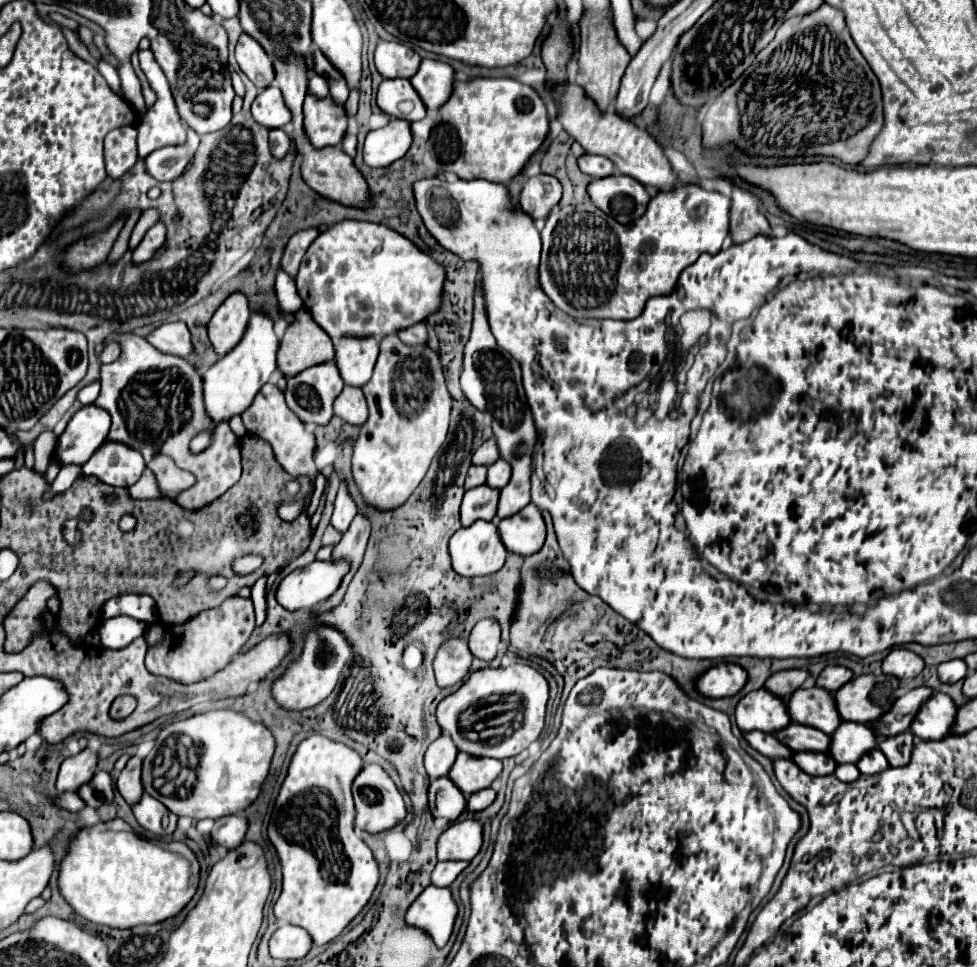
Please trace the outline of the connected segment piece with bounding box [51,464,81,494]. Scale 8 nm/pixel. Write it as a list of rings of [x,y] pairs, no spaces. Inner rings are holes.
[[[67,464],[67,466],[63,466],[61,472],[57,474],[55,482],[51,484],[51,492],[55,492],[55,494],[65,492],[79,474],[81,474],[81,466],[79,464]]]

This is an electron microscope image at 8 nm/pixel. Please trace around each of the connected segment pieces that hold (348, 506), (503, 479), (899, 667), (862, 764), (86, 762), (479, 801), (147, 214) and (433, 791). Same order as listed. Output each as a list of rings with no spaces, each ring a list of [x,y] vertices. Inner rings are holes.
[[[341,480],[341,486],[339,486],[339,492],[337,492],[337,500],[335,500],[335,510],[333,510],[333,518],[331,518],[331,524],[339,530],[339,532],[345,532],[353,520],[353,516],[357,514],[357,504],[353,500],[353,496],[349,494],[349,488],[347,488],[347,482]]]
[[[499,458],[487,470],[489,470],[487,472],[487,484],[493,486],[493,488],[503,488],[509,482],[509,478],[511,478],[511,466],[505,464],[503,458]]]
[[[895,648],[887,654],[887,658],[883,660],[883,672],[897,676],[897,678],[915,678],[921,674],[921,670],[925,668],[923,660],[919,660],[919,656],[915,656],[915,652],[905,650],[905,648]]]
[[[875,748],[875,750],[867,752],[865,756],[861,756],[861,760],[857,762],[857,766],[859,766],[861,774],[879,774],[879,772],[883,772],[883,770],[889,768],[889,762],[883,756],[883,752],[879,748]]]
[[[89,748],[79,752],[77,756],[67,758],[61,764],[59,778],[57,778],[57,792],[77,792],[83,784],[87,784],[97,772],[97,754]]]
[[[491,788],[473,792],[473,796],[467,798],[467,810],[471,810],[471,812],[485,810],[493,800],[495,800],[495,790],[491,790]]]
[[[149,208],[145,210],[145,212],[141,214],[139,222],[137,222],[137,224],[135,224],[135,228],[133,228],[133,234],[131,234],[129,246],[131,246],[131,248],[135,248],[135,246],[141,242],[141,238],[145,236],[145,232],[155,225],[159,221],[159,218],[159,211],[155,208]]]
[[[437,778],[429,786],[429,810],[433,816],[443,816],[449,822],[457,820],[465,810],[465,798],[459,788],[447,778]]]

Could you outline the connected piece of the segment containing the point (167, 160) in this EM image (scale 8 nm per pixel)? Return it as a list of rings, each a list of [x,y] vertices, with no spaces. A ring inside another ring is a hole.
[[[189,128],[185,144],[159,148],[159,150],[153,150],[147,158],[143,158],[147,174],[159,182],[171,182],[179,178],[189,158],[195,154],[197,146],[199,146],[199,134]]]

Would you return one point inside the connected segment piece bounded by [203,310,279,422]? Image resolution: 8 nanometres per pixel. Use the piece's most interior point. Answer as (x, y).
(230, 385)

